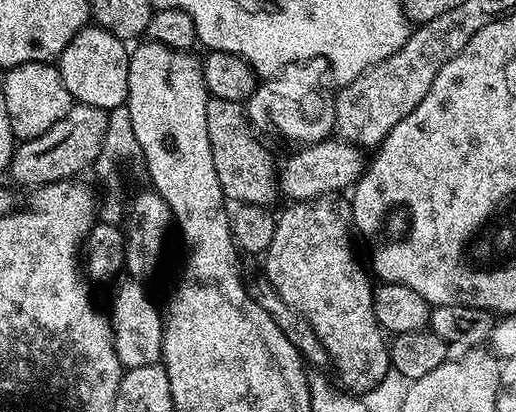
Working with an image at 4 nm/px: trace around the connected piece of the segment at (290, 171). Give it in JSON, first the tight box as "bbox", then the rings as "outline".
{"bbox":[279,139,366,201],"outline":[[[326,139],[306,144],[298,153],[286,159],[279,169],[279,189],[293,201],[310,201],[316,197],[340,194],[357,184],[357,178],[366,168],[366,158],[361,158],[362,150],[348,141]]]}

